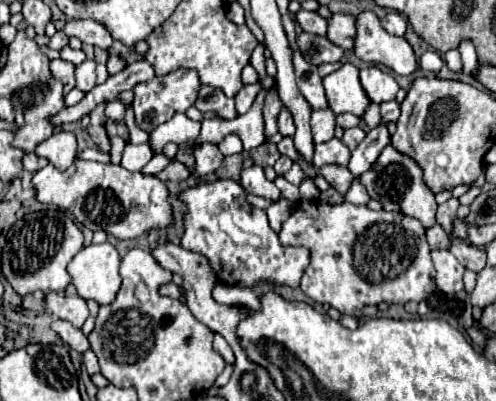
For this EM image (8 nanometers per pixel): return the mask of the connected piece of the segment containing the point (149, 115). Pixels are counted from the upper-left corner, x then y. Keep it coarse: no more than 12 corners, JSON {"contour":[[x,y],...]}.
{"contour":[[176,70],[134,86],[138,128],[152,132],[198,96],[198,74]]}

